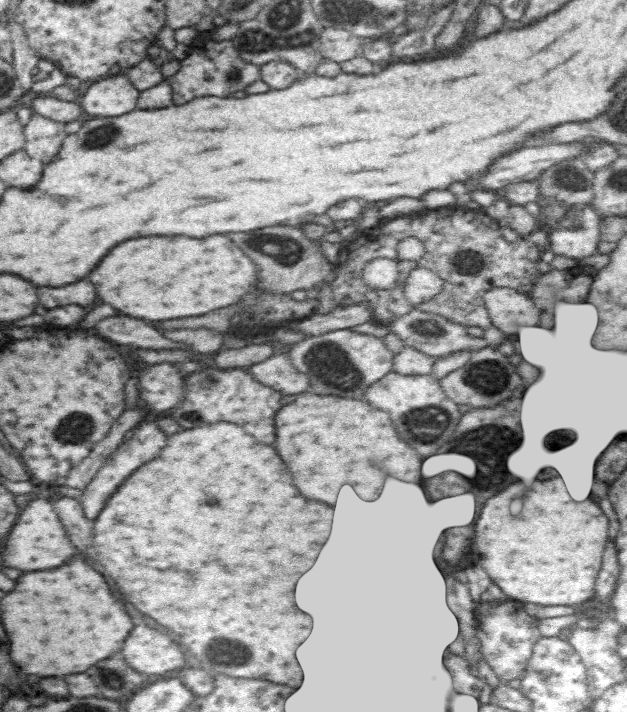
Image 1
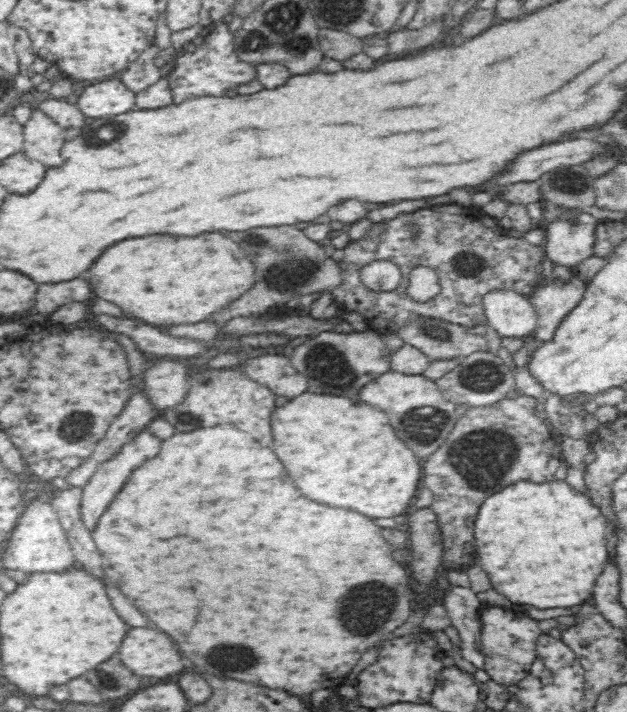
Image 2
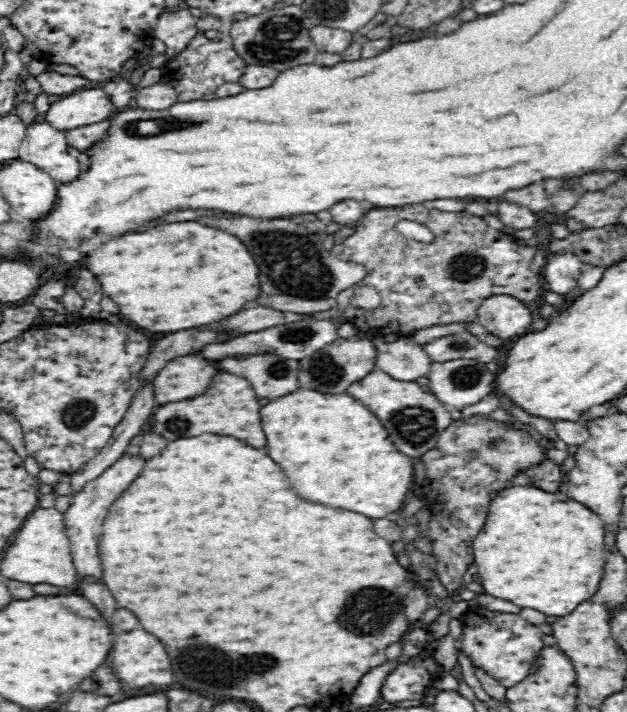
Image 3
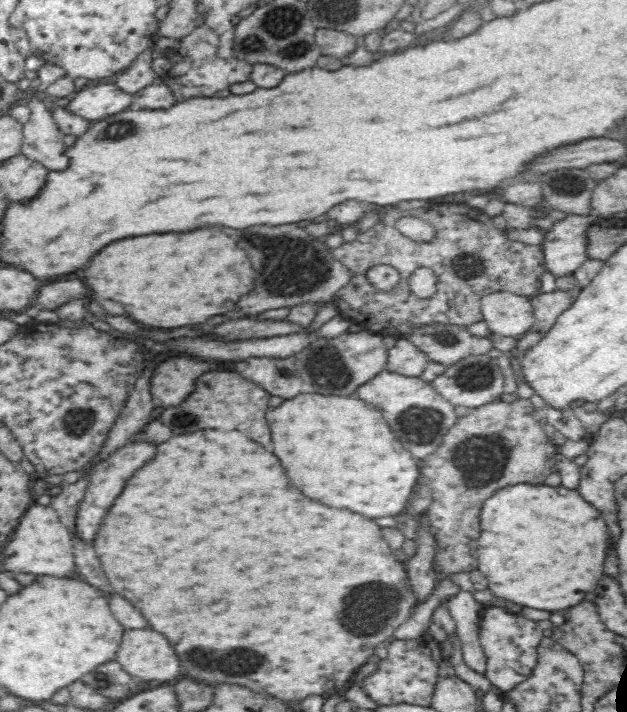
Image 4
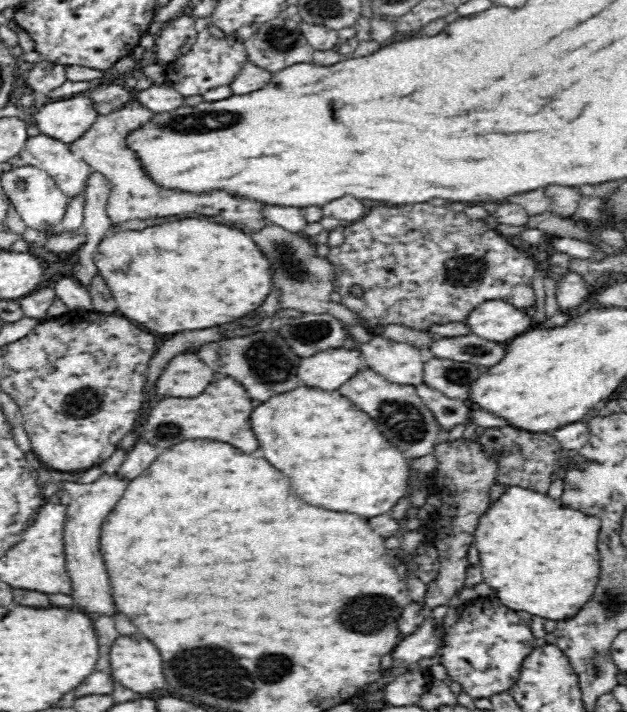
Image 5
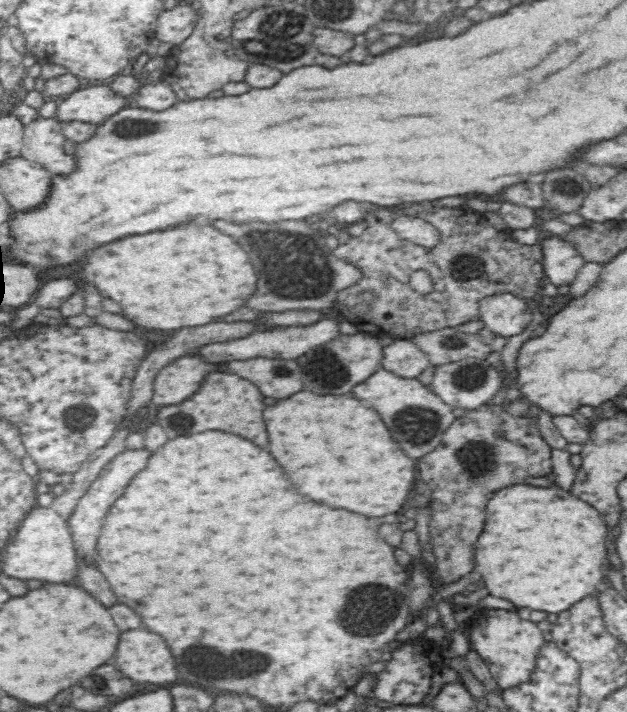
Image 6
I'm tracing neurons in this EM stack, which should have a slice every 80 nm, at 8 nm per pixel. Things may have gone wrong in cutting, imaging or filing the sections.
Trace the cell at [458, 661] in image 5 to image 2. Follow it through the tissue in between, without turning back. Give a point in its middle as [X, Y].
[509, 642]

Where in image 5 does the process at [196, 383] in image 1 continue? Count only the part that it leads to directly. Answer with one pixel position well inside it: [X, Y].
[223, 413]

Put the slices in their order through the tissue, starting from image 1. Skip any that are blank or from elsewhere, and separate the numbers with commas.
1, 2, 4, 6, 3, 5

